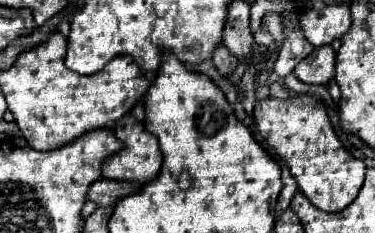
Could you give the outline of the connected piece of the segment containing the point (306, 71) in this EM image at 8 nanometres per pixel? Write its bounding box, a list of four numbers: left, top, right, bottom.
[294,45,334,85]

